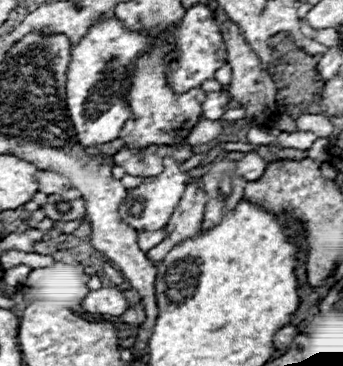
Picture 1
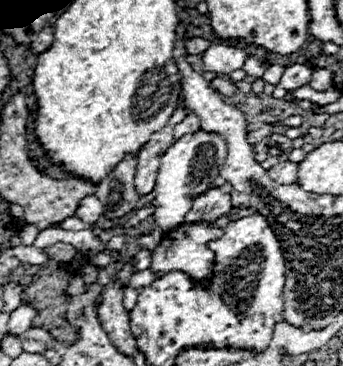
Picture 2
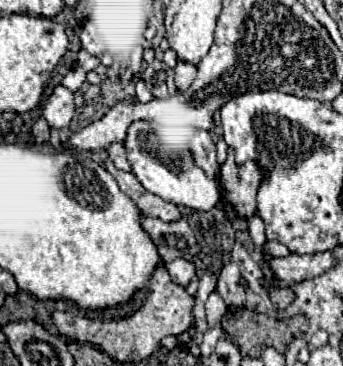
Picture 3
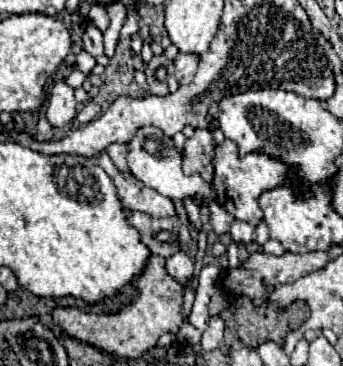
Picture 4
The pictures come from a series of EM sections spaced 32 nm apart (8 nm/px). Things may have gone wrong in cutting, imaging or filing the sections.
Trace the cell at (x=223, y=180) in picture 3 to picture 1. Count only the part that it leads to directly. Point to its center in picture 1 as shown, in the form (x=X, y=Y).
(x=159, y=114)

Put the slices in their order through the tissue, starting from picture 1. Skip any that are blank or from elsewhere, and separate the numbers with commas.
1, 4, 2, 3

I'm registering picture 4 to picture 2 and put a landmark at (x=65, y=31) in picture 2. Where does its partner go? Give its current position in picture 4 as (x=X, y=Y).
(x=1, y=256)

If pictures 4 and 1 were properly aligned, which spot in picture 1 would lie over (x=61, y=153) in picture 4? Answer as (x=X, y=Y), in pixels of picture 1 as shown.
(x=155, y=296)

